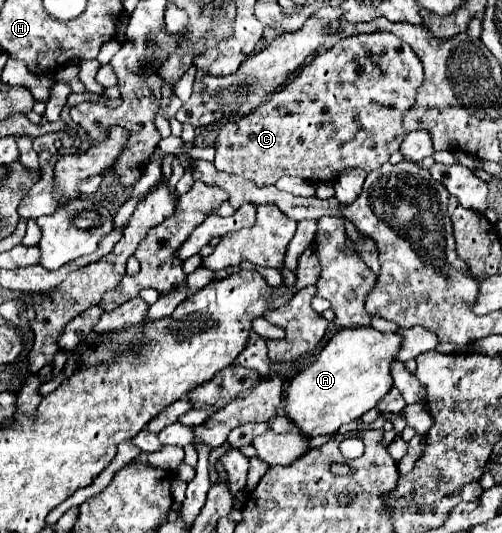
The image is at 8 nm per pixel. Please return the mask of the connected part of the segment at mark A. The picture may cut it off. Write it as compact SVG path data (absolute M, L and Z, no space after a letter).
M356 327L356 329L342 329L342 331L338 331L338 333L326 343L326 347L318 353L318 357L316 357L310 365L304 365L304 367L296 373L296 377L290 381L290 385L288 385L288 395L286 395L286 405L284 405L286 417L300 429L302 437L306 437L306 439L312 439L312 437L318 437L318 435L334 435L342 425L346 425L346 423L350 423L350 421L354 421L354 419L360 419L366 411L374 409L376 403L390 391L390 387L392 387L390 365L396 361L396 353L398 353L400 345L402 345L402 335L398 335L398 333L380 333L380 331L372 329L372 327Z

